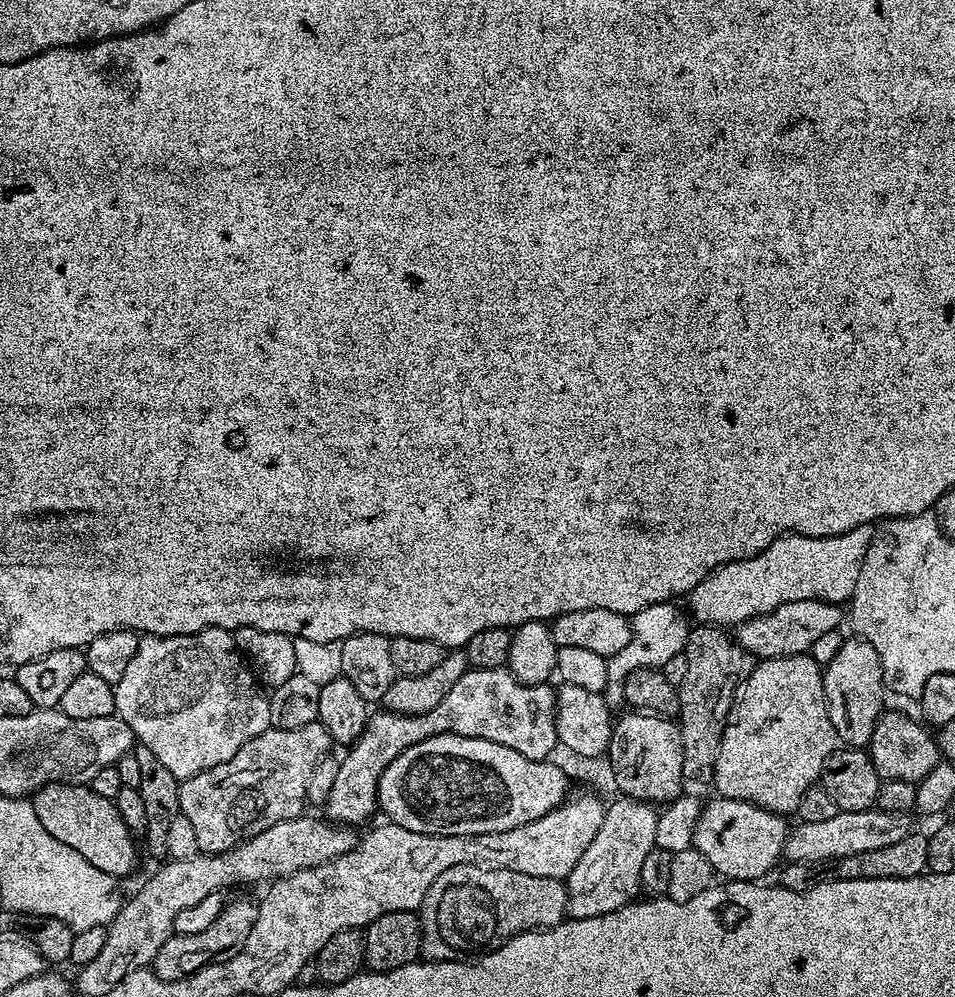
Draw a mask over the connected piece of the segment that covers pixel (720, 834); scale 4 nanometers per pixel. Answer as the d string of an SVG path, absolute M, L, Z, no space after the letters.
M725 796L715 799L700 809L692 835L692 847L702 854L702 858L706 858L706 862L710 862L713 873L725 881L763 881L763 876L781 863L790 824L784 821L787 819L781 813L770 812L750 802L731 800Z

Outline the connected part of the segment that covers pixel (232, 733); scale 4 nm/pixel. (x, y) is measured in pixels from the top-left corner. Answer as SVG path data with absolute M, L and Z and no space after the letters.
M203 628L200 632L185 636L141 635L138 650L134 650L134 658L130 658L130 666L126 666L122 678L114 687L116 689L115 715L128 723L133 737L139 743L146 745L154 753L154 758L158 758L158 762L162 762L162 766L166 766L166 770L170 770L170 774L174 774L174 778L179 781L189 780L194 774L205 772L234 758L234 754L238 754L238 750L242 750L242 746L250 742L250 738L258 738L258 734L273 727L272 705L269 697L258 687L258 681L252 669L248 667L244 657L240 655L240 649L236 646L235 635L227 628Z

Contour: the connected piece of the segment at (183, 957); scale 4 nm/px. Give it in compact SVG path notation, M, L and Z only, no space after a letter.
M228 900L224 909L216 915L216 920L206 926L206 930L198 930L198 934L173 934L158 950L150 965L158 978L177 980L194 974L217 960L228 960L238 954L246 946L246 938L250 938L250 930L254 930L254 922L258 922L258 903L253 900Z

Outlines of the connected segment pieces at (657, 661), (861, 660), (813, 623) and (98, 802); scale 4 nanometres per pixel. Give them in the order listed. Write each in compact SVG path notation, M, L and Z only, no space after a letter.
M675 603L655 604L630 617L632 637L618 655L608 660L608 683L606 696L609 701L619 701L624 694L623 682L634 670L639 668L660 668L668 666L672 659L679 657L684 651L684 643L690 631L690 620L683 611L676 609Z
M845 639L838 654L834 654L834 658L830 658L830 662L823 665L822 671L826 710L837 741L846 748L867 749L874 726L886 708L886 689L882 666L878 662L878 650L874 650L874 646L870 646L870 642L865 640Z
M799 600L798 602L786 602L778 606L767 616L756 616L735 629L734 639L745 652L749 652L754 658L760 660L773 660L779 656L803 656L811 649L812 643L822 634L830 634L837 631L840 624L839 604L827 604L825 600Z
M48 784L45 788L38 789L31 797L31 801L34 806L34 814L38 814L38 822L42 822L42 826L46 826L46 831L54 834L54 838L58 838L58 842L70 846L70 850L78 850L78 854L82 854L82 858L86 858L86 862L98 866L98 870L117 878L123 878L135 866L136 844L132 841L135 840L133 833L128 831L126 822L122 822L122 814L118 814L115 803L102 798L102 794L94 794L91 786Z

